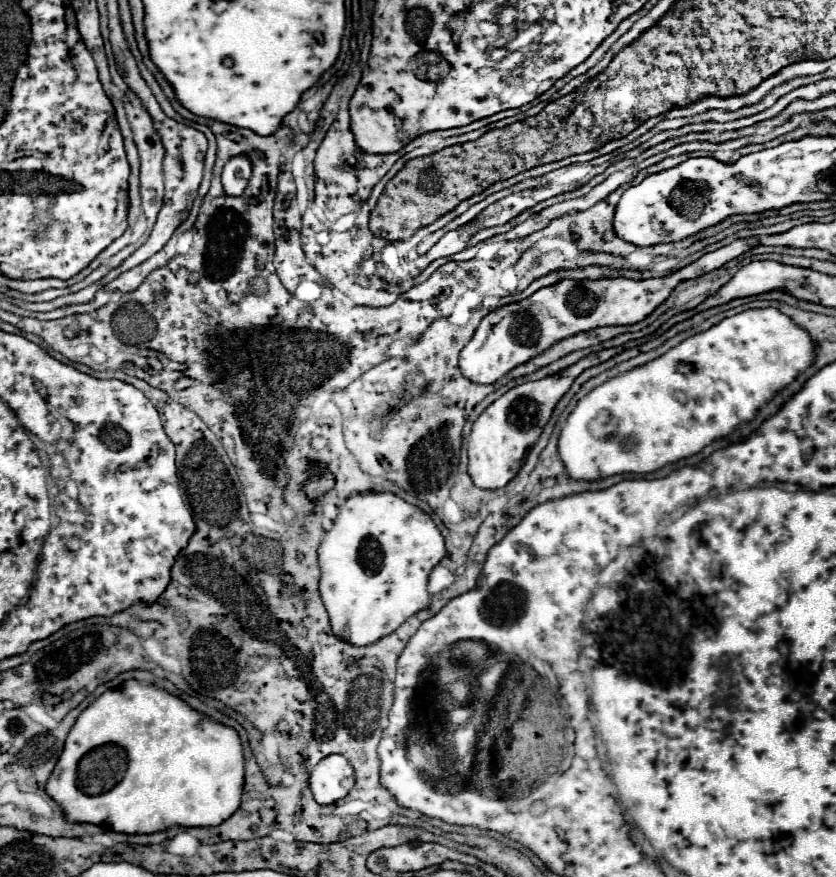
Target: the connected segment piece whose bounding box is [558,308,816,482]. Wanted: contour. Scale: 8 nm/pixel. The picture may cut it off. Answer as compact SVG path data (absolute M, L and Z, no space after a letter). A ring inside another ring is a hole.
M752 308L730 318L720 320L708 330L682 340L666 354L636 366L624 374L618 374L604 384L596 386L584 398L578 400L562 426L558 438L558 454L566 468L566 474L574 480L602 480L614 474L656 472L676 460L698 454L704 446L718 438L730 436L742 422L756 418L758 408L784 390L798 374L802 374L816 360L816 346L810 334L798 326L790 316L776 308ZM608 414L618 418L618 442L596 440L592 432L604 430L604 418Z

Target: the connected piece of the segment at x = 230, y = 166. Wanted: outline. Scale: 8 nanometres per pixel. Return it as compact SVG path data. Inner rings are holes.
M230 158L222 170L222 188L228 196L242 196L252 175L252 164L246 158Z

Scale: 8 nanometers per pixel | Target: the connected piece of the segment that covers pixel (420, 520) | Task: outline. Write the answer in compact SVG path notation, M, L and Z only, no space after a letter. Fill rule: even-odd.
M374 490L346 498L338 508L332 528L318 546L318 566L322 574L320 596L330 614L334 634L354 646L368 646L392 634L416 612L426 610L430 606L430 594L426 590L428 576L444 556L446 546L438 526L418 506L408 504L396 494Z

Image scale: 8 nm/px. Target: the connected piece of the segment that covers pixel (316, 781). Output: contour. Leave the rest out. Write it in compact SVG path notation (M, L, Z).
M340 754L322 758L310 774L310 788L318 804L334 804L346 797L354 784L354 769Z

